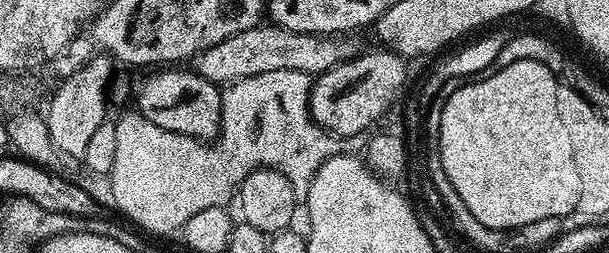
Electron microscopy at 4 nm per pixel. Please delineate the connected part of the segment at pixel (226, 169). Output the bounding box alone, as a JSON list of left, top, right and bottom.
[109,70,341,236]

